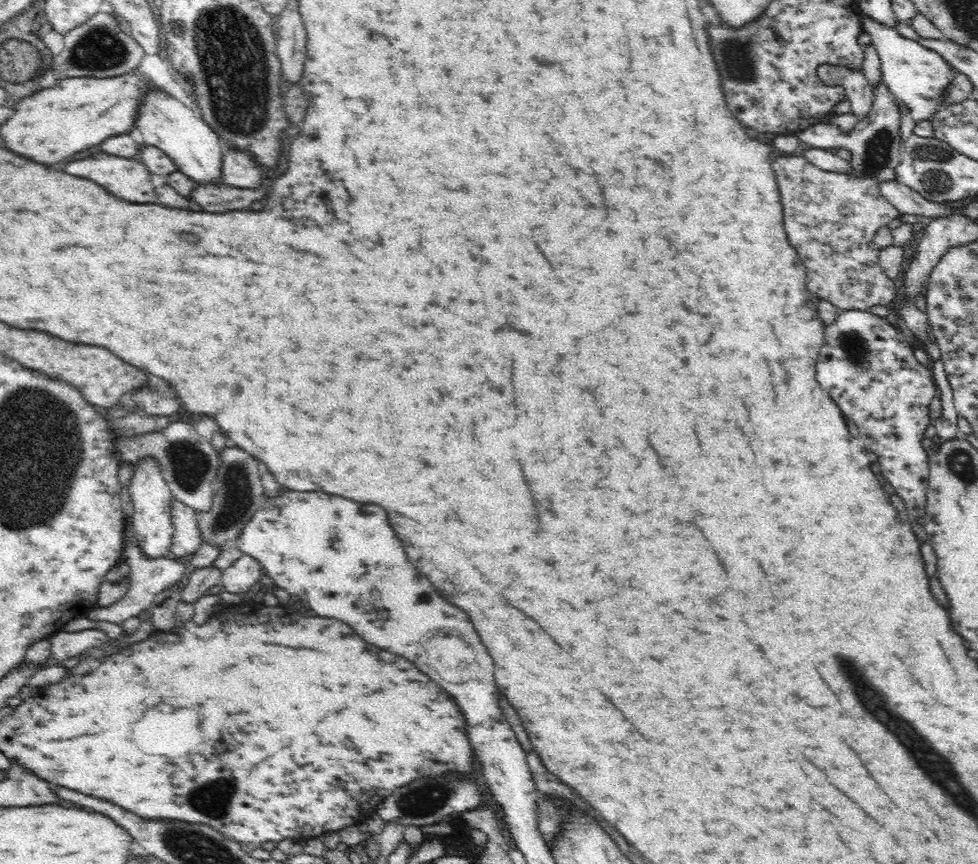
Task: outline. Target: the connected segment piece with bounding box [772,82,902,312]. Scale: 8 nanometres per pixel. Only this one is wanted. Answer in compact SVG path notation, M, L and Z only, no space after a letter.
M884 82L873 88L873 106L870 113L866 114L854 128L845 134L837 126L810 126L797 133L800 142L812 147L834 150L844 148L851 156L851 167L853 171L848 175L828 172L816 168L805 157L788 154L776 157L772 162L775 179L778 188L782 192L782 206L784 206L784 228L788 232L790 244L796 248L800 260L806 268L806 286L810 288L813 298L823 298L831 302L836 308L842 309L865 309L870 312L872 306L886 306L891 309L890 304L896 302L898 282L890 279L885 273L878 254L880 247L874 243L876 230L887 226L898 218L901 213L886 200L880 193L880 182L895 180L894 168L898 166L898 156L901 146L899 103L895 96L889 92Z

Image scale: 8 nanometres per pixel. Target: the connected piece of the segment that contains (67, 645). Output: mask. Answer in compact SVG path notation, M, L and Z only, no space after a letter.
M84 630L76 633L60 631L49 638L51 655L45 666L59 666L61 660L86 654L90 648L104 646L109 637L102 630Z

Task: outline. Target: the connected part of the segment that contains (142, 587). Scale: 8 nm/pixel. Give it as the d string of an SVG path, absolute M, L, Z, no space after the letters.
M136 544L123 549L123 562L131 571L130 584L128 585L126 595L115 604L106 607L97 606L94 610L90 610L88 612L88 619L120 625L130 618L138 617L144 610L150 608L153 599L159 593L162 593L165 589L176 588L185 574L184 565L176 557L146 557L146 554Z

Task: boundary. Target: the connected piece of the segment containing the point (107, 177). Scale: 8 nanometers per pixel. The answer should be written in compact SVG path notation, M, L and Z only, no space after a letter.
M94 154L87 159L76 160L70 162L66 166L66 172L72 176L80 176L80 178L88 178L100 186L104 186L108 192L112 192L118 198L130 200L134 204L158 204L158 196L156 196L155 177L152 176L148 167L139 159L118 158L110 154Z

